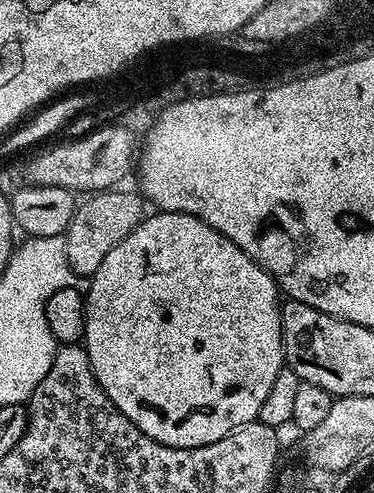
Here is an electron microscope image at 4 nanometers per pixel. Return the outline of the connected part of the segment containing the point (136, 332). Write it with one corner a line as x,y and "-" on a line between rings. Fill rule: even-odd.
153,212
122,242
115,244
111,252
107,252
103,264
99,264
88,282
83,345
89,357
89,366
105,395
113,401
115,408
119,408
119,412
123,412
123,416
127,416
127,420
131,420
131,424
164,446
199,448
203,444
215,444
215,440
223,440
223,436
232,430
256,419
259,408
263,408
263,399
267,397
267,392
271,392
271,384
275,384
275,376
279,376
285,362
285,343
281,340
281,306
277,302
279,287
271,275
259,263
252,262
230,238
193,214

